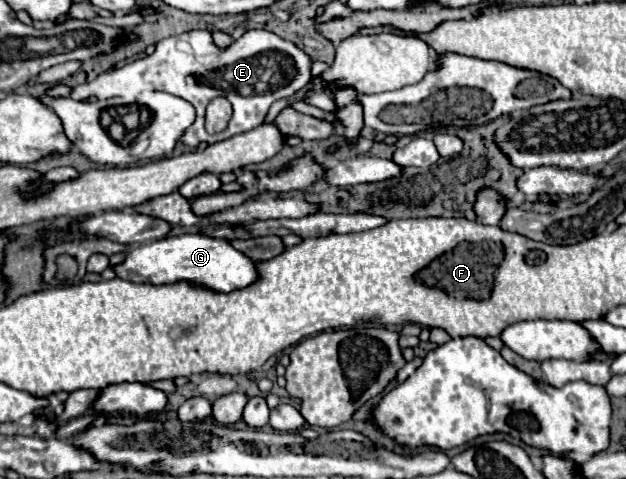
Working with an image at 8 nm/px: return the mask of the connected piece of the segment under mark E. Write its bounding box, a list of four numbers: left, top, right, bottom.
[46,29,312,147]

